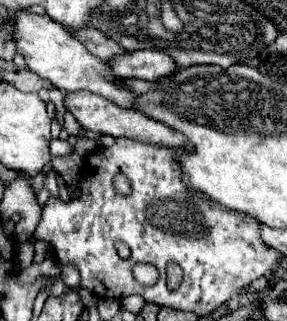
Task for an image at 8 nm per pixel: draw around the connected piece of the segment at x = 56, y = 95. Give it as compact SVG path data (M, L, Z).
M54 88L49 90L50 100L54 103L58 121L63 120L63 115L66 112L66 108L64 106L64 93L59 89Z

